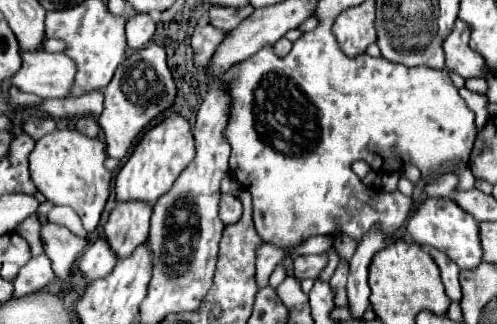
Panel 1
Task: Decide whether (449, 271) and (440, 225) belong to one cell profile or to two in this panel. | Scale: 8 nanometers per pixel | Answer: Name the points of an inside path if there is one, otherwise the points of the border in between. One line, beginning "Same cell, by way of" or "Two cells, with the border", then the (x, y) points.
Two cells, with the border (422, 246), (430, 245), (431, 247), (435, 247), (435, 249), (438, 249), (439, 251), (445, 252), (460, 267), (460, 270)

